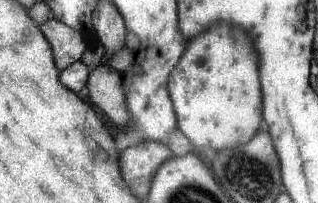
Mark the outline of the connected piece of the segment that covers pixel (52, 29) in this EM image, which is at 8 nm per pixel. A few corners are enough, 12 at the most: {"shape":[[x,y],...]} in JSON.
{"shape":[[48,18],[42,34],[59,71],[80,60],[88,46],[81,31]]}

